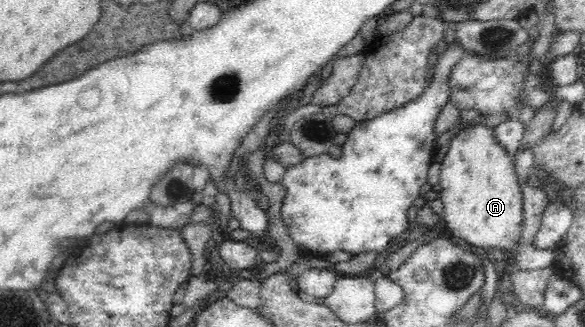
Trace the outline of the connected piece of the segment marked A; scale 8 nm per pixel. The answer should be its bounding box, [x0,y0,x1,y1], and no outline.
[436,125,522,257]

